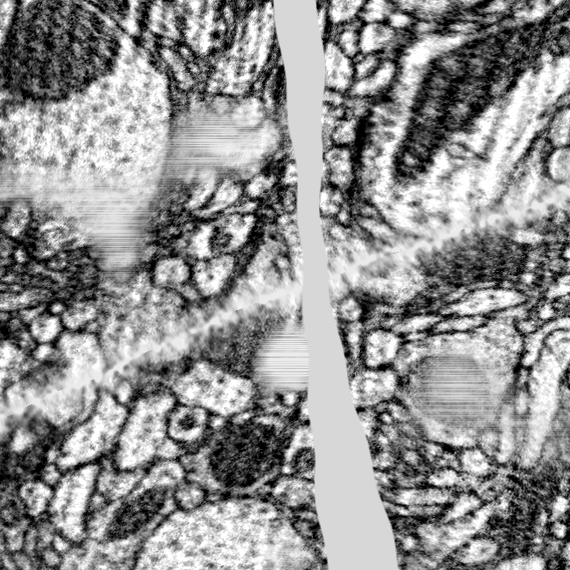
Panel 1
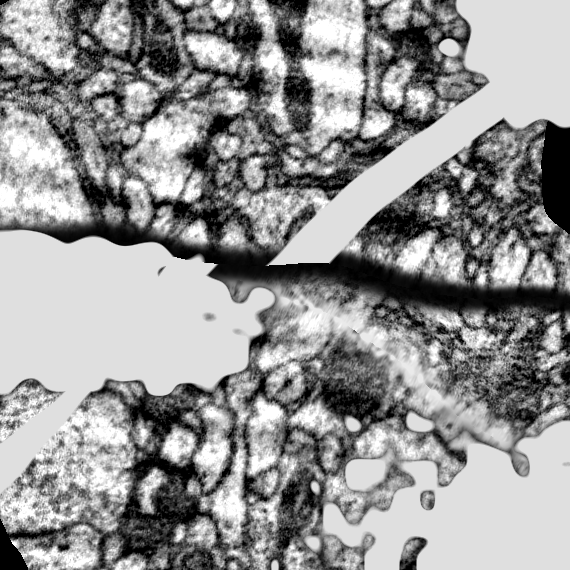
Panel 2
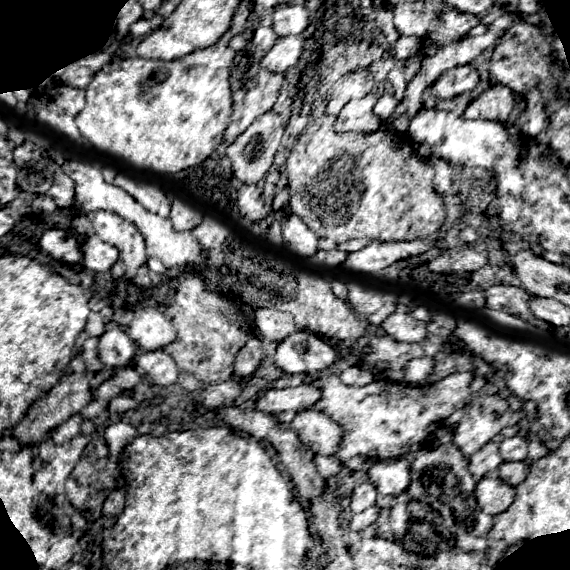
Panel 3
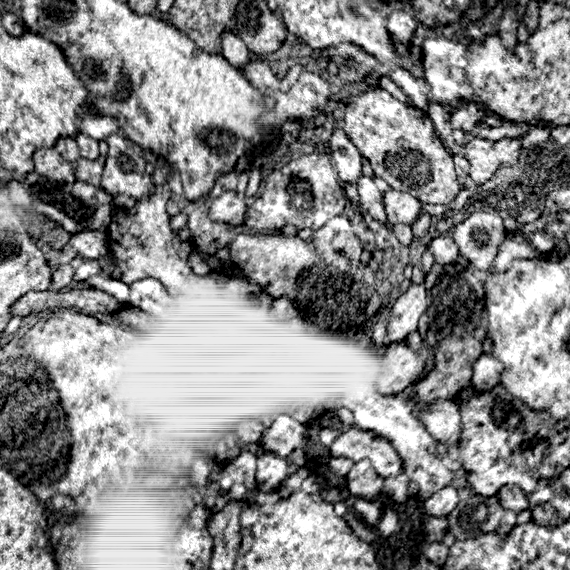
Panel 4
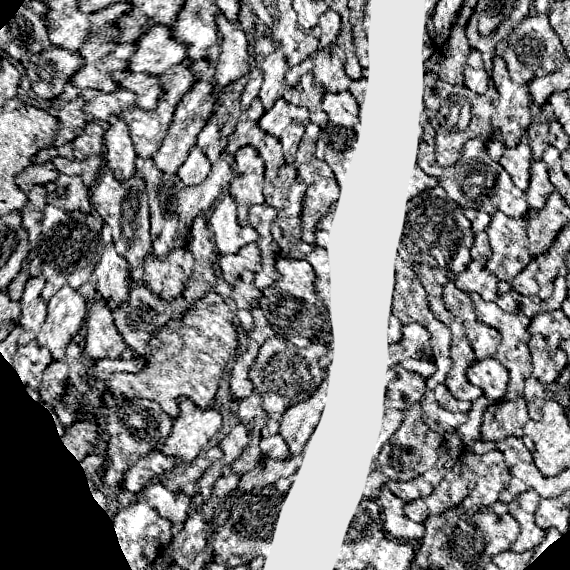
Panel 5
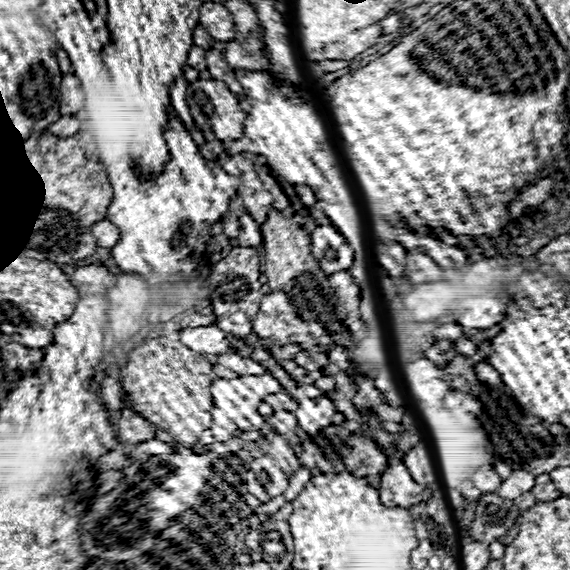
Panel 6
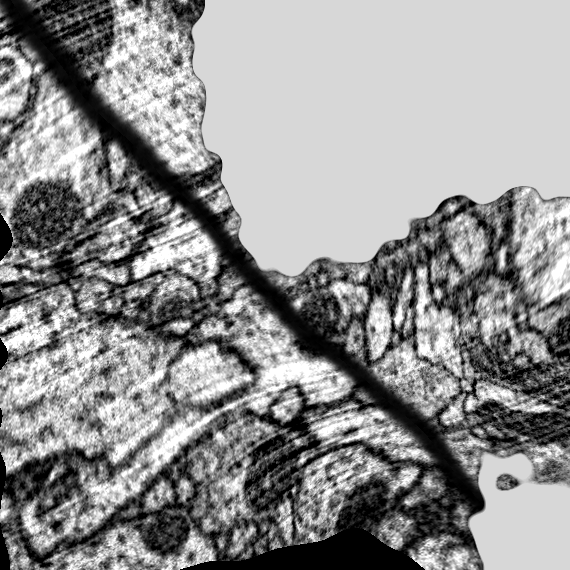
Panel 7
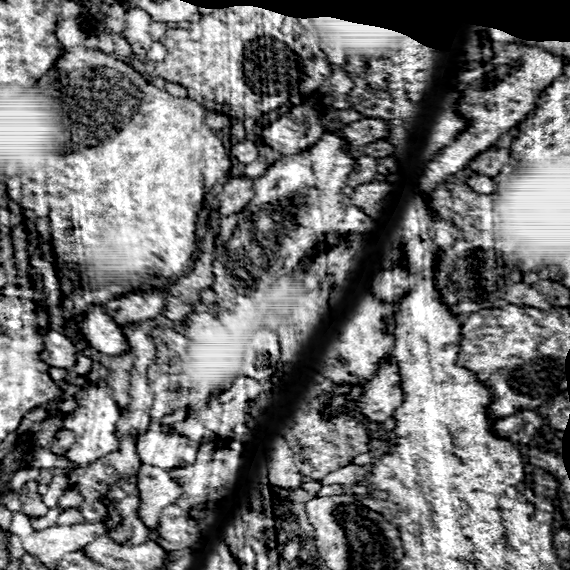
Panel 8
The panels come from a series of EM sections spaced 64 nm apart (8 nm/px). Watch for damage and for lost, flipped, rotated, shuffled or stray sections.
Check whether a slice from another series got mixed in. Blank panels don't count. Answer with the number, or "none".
5

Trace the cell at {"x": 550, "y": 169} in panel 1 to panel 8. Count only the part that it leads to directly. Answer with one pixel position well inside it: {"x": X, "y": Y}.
{"x": 483, "y": 185}

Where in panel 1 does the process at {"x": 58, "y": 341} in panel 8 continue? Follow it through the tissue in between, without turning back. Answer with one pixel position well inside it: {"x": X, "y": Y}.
{"x": 47, "y": 327}

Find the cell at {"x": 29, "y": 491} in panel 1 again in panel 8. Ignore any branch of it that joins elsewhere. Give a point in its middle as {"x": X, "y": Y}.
{"x": 31, "y": 505}

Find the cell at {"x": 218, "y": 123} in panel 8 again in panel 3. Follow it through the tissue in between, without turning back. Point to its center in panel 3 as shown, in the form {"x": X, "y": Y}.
{"x": 361, "y": 521}

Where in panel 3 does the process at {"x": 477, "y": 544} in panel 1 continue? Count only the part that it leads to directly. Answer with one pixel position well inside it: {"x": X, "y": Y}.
{"x": 293, "y": 20}

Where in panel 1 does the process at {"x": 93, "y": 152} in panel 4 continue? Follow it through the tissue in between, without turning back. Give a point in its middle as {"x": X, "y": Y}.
{"x": 375, "y": 37}

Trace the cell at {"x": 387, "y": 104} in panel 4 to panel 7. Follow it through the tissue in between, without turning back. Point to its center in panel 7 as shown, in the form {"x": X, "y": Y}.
{"x": 411, "y": 392}

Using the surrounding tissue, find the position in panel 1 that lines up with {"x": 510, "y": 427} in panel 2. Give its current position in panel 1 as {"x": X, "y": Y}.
{"x": 489, "y": 555}

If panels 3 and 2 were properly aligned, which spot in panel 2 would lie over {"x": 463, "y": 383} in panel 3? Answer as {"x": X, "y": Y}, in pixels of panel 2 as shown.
{"x": 235, "y": 101}

